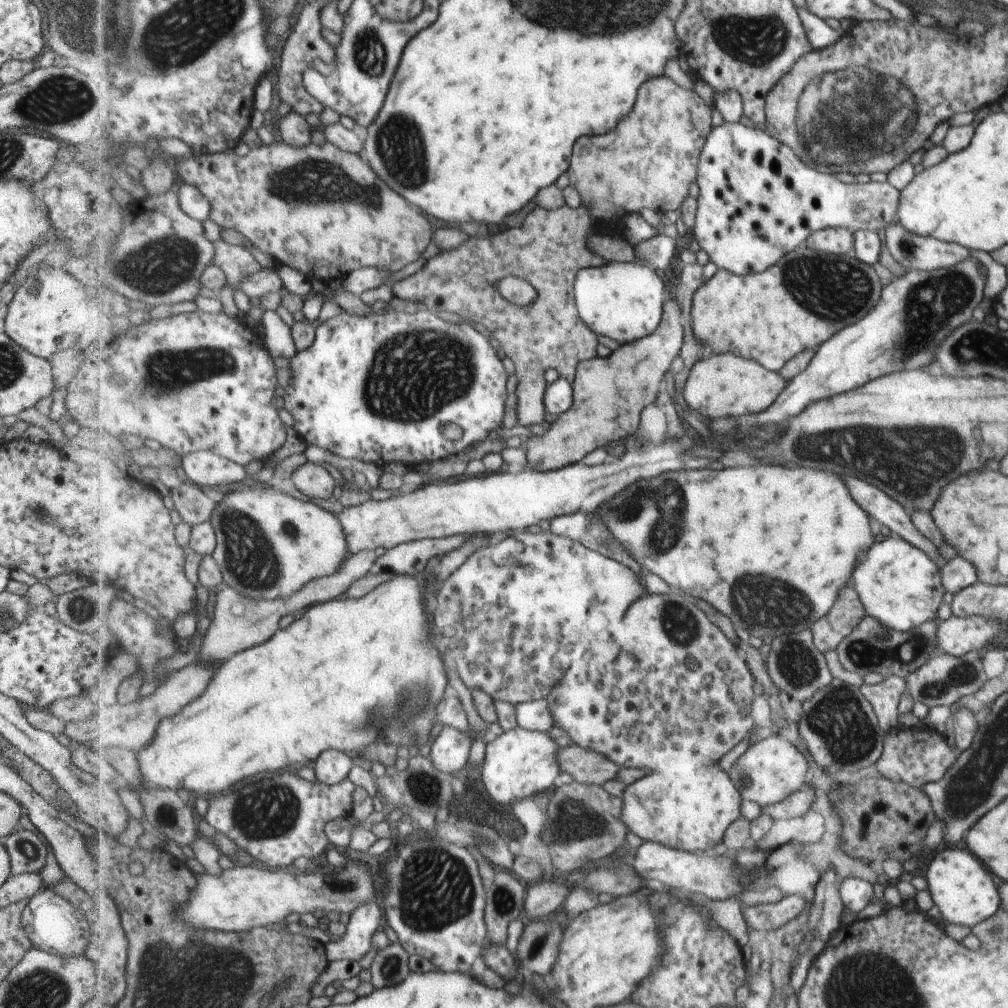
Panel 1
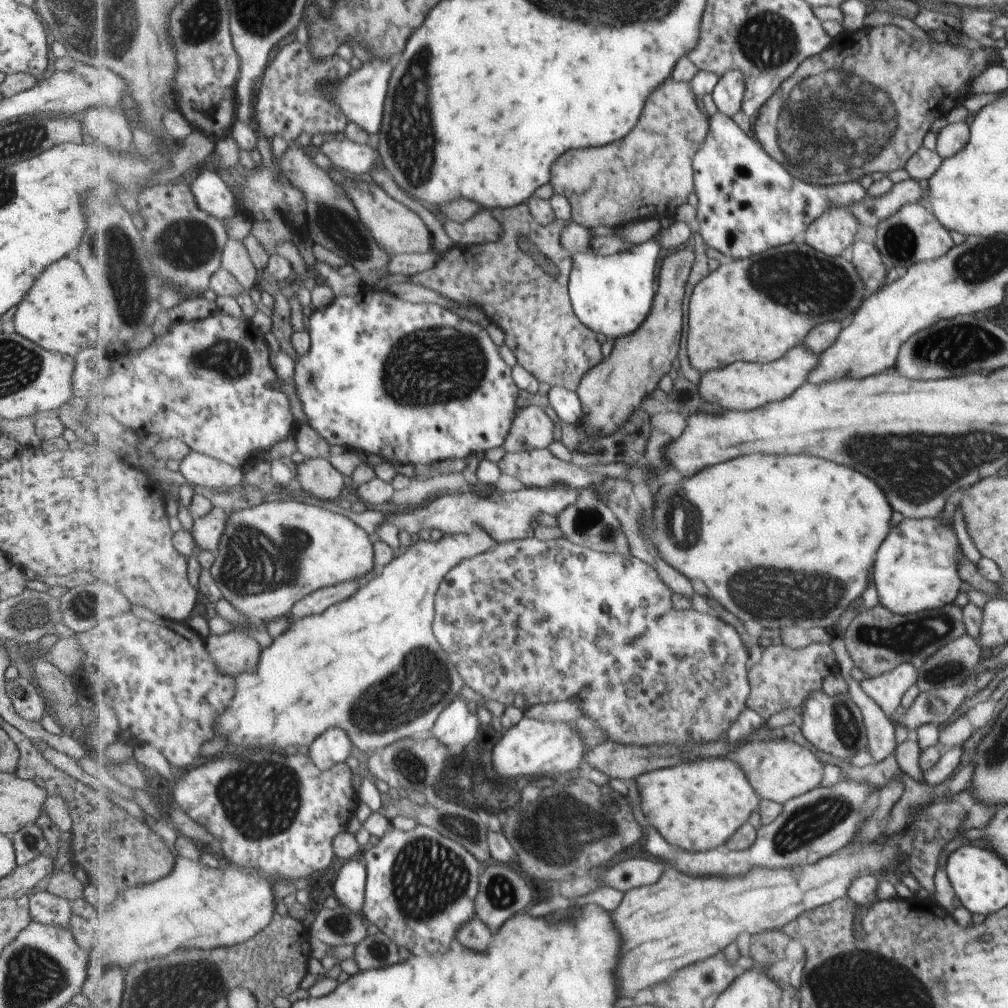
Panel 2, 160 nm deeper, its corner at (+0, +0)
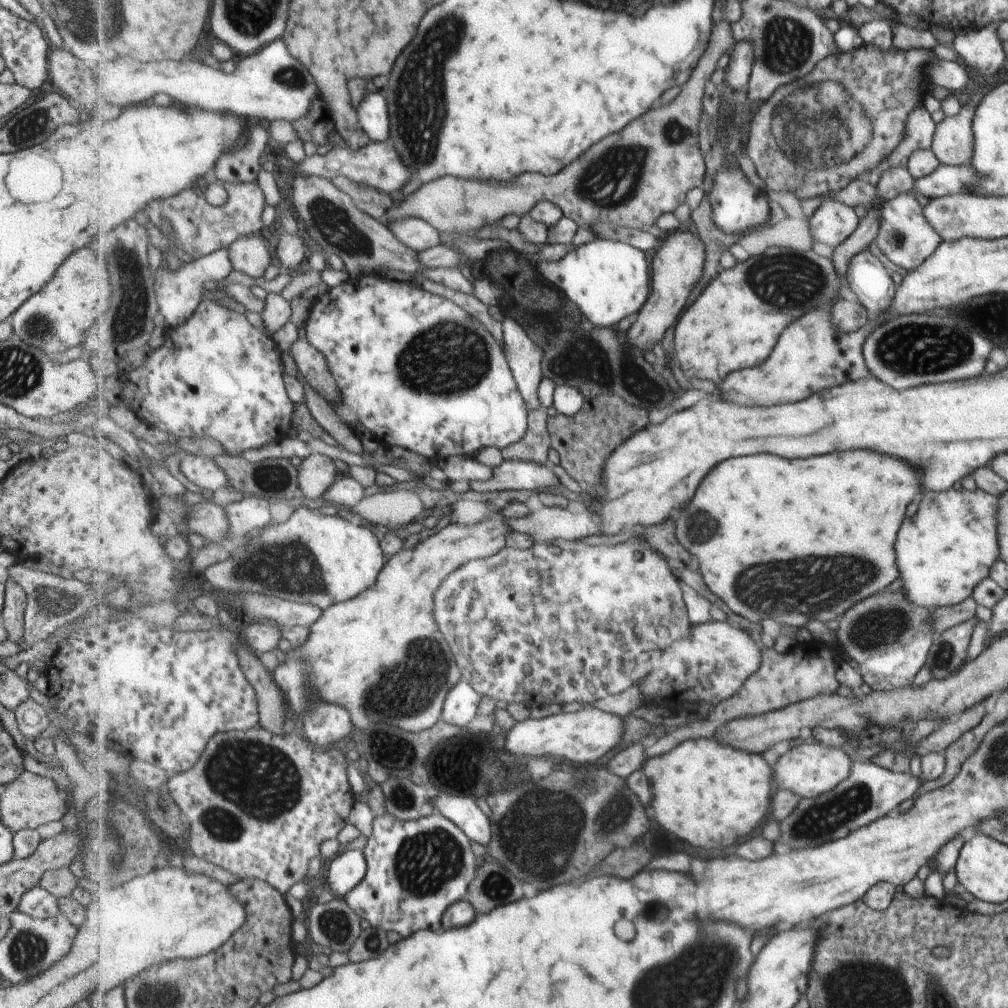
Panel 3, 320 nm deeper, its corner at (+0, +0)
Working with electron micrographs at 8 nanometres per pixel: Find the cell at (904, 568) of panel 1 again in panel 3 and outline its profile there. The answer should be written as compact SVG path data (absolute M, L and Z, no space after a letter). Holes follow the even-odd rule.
M951 487L944 491L927 491L922 499L919 500L917 511L912 517L906 518L902 524L895 542L896 550L896 565L900 572L900 578L903 581L901 589L907 596L908 599L914 604L920 607L939 608L946 607L947 605L956 605L961 603L963 599L969 597L971 590L975 588L975 584L979 584L981 580L989 577L991 566L999 560L999 532L996 531L998 528L998 495L992 495L991 493L985 492L983 489L975 488L974 490L967 490L961 487L956 490Z

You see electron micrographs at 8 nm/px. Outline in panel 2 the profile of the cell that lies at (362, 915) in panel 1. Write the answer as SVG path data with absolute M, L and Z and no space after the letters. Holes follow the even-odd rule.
M359 855L349 861L340 862L337 876L333 878L335 897L352 913L361 914L366 899L366 884L368 870L362 856Z

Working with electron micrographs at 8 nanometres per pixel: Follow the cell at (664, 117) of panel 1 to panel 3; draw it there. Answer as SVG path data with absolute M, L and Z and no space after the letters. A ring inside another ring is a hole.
M727 20L717 21L712 28L710 46L698 62L693 76L685 84L681 94L667 105L651 108L645 115L640 116L639 120L635 120L635 124L629 124L621 134L611 134L605 140L601 140L599 144L591 146L589 152L585 152L579 160L575 160L567 168L552 175L523 174L510 181L463 180L463 178L455 178L455 176L445 176L445 178L425 183L413 191L402 203L390 209L387 220L395 222L408 218L421 219L434 225L440 232L476 235L482 226L499 222L505 216L513 216L513 214L522 218L529 214L538 202L551 201L561 208L565 216L584 228L590 228L592 224L603 224L605 221L615 227L650 231L649 228L651 226L655 228L655 222L665 212L675 212L675 208L679 208L679 204L683 204L687 200L689 190L703 184L707 166L705 166L705 158L697 145L699 129L702 128L701 122L704 116L702 98L706 94L707 81L717 68L717 62L723 58L723 54L730 52L733 44L732 24Z

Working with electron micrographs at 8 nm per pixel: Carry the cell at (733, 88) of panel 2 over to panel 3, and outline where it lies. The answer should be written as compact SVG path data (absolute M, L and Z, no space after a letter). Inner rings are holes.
M752 40L736 42L732 53L729 54L728 75L726 84L732 90L749 88L752 71L754 70L755 45Z

